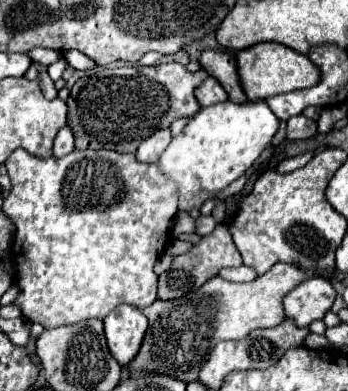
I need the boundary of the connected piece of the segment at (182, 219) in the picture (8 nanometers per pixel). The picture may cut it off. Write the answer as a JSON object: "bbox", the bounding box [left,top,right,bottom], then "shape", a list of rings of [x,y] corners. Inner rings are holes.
{"bbox":[172,211,196,237],"shape":[[[180,211],[180,213],[176,215],[176,219],[174,219],[174,225],[172,225],[174,237],[180,235],[180,233],[194,233],[194,231],[196,231],[196,221],[194,221],[188,213]]]}

